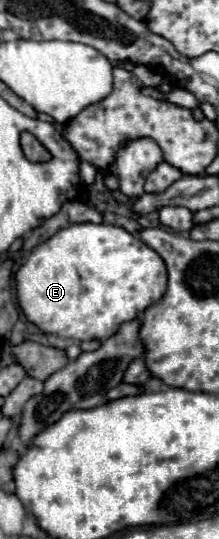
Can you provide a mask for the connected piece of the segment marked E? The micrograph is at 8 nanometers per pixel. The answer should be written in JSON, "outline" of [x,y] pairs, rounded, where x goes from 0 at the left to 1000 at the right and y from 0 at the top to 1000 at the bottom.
{"outline":[[[356,414],[174,455],[73,506],[91,570],[137,599],[292,629],[484,629],[667,570],[721,562],[767,529],[731,473],[530,417]]]}

